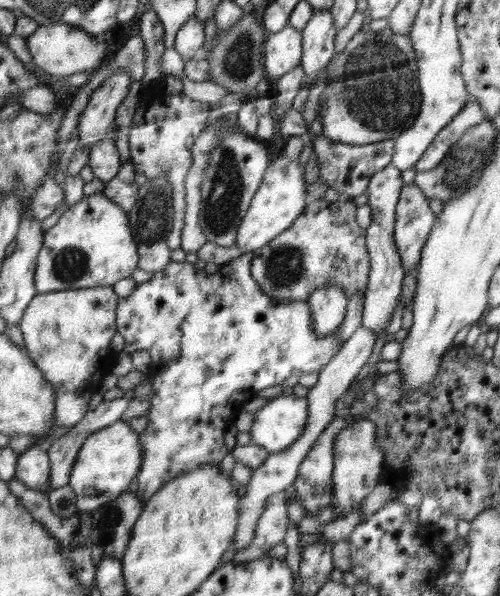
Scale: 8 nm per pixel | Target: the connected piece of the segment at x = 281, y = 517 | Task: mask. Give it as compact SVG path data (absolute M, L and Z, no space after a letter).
M284 490L272 494L267 499L255 529L254 539L249 545L235 553L233 562L242 564L253 559L266 558L269 549L285 538L288 529L293 528L288 519L286 506L291 501Z

